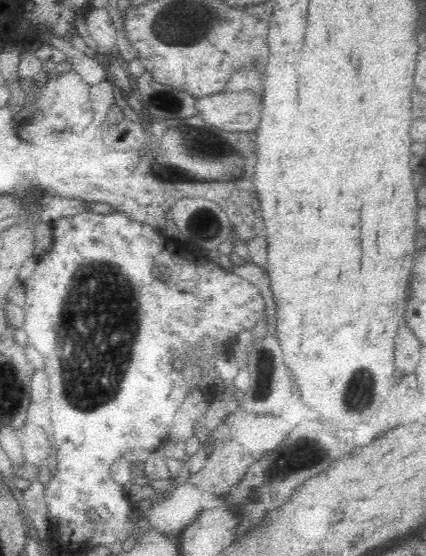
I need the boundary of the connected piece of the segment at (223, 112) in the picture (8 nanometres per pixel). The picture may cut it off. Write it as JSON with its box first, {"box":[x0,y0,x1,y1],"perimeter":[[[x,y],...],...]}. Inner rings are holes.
{"box":[197,92,263,132],"perimeter":[[[223,92],[197,98],[199,117],[227,132],[255,131],[261,120],[263,92]]]}

